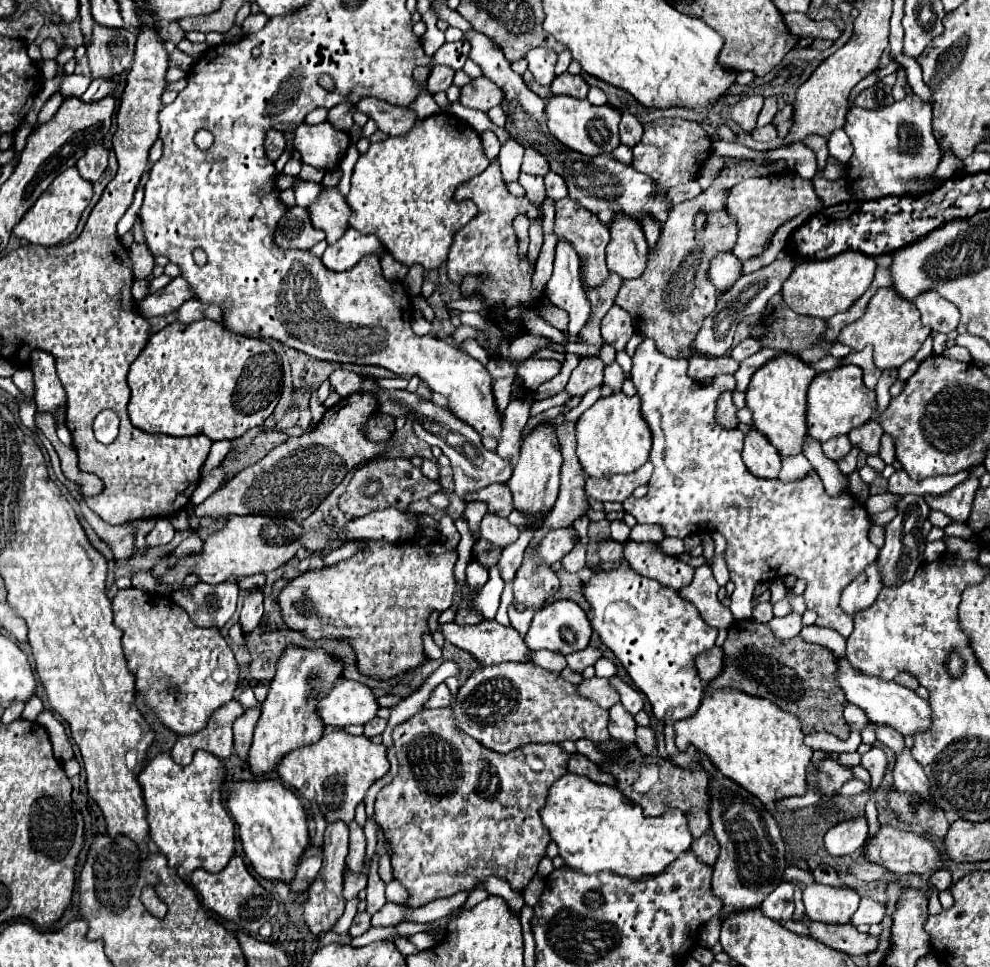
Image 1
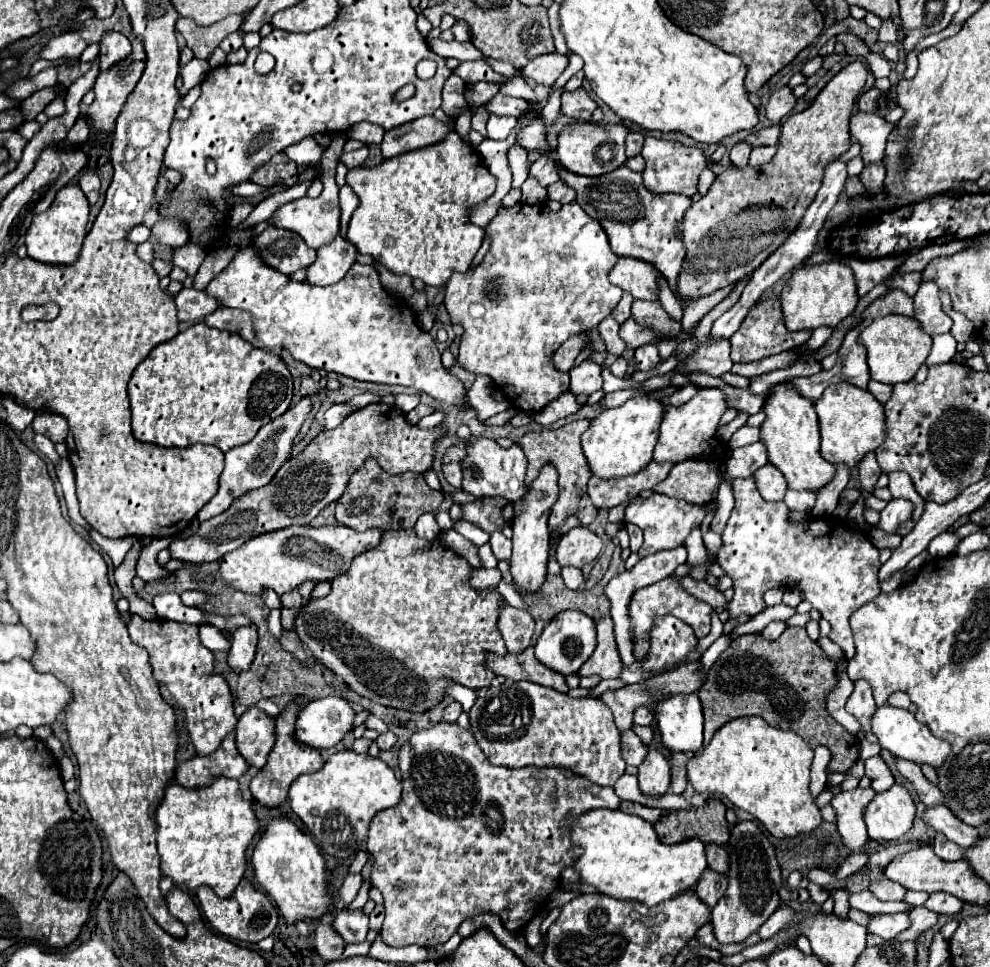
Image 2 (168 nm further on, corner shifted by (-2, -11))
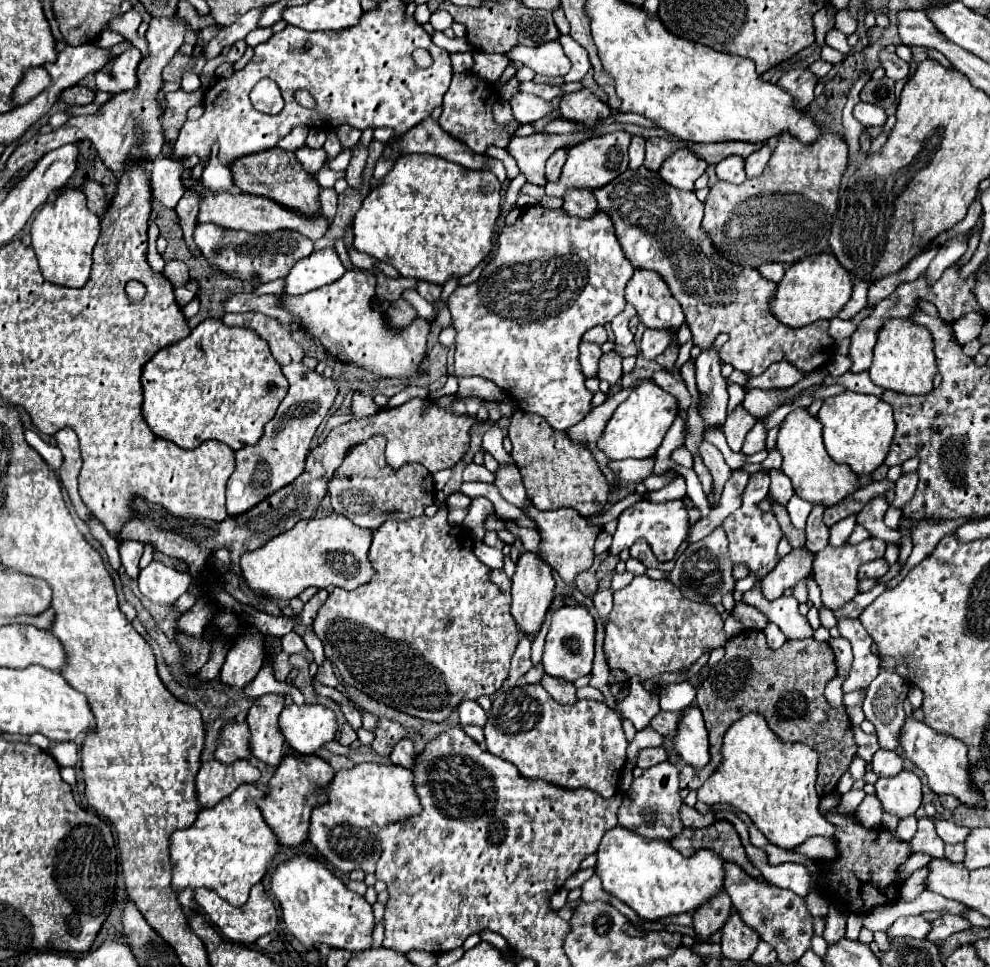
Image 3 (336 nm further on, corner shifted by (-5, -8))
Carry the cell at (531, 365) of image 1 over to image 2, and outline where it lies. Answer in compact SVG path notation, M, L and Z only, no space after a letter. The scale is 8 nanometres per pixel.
M518 202L508 210L500 208L486 232L492 238L492 248L484 256L484 262L472 272L452 274L446 286L444 306L448 314L456 314L456 322L464 328L456 360L464 370L492 378L516 410L540 412L564 394L570 382L568 372L554 368L554 350L568 336L596 328L620 302L622 290L608 280L608 270L612 270L618 258L612 254L600 222L590 218L578 202L564 204L558 212L552 212L546 204Z

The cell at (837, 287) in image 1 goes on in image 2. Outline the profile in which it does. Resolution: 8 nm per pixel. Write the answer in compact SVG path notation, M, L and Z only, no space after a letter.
M832 260L794 270L790 280L782 288L780 300L786 328L790 332L798 332L798 330L814 330L818 326L834 328L838 322L842 322L846 316L854 312L858 304L858 294L852 270L846 264Z

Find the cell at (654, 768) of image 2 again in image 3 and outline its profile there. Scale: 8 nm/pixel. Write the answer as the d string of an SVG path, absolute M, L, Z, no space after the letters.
M663 761L657 763L655 767L649 767L643 771L641 777L637 777L629 791L625 793L623 805L619 807L619 825L627 827L627 829L635 829L639 831L639 835L643 835L645 839L671 839L673 835L677 835L683 825L679 819L679 807L683 805L683 799L679 795L679 771L673 763Z

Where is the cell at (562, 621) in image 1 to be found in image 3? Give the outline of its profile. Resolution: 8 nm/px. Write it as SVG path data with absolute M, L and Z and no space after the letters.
M565 605L553 613L553 621L545 641L543 653L543 669L549 675L563 677L569 683L591 673L593 663L593 647L595 647L595 619L585 605Z

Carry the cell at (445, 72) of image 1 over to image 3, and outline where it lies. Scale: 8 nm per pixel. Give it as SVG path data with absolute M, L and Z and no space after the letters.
M465 71L465 73L455 73L451 87L443 99L443 113L439 117L439 125L451 133L453 137L461 139L463 143L467 143L473 151L477 153L485 153L485 149L489 145L497 145L497 147L507 147L509 143L509 135L519 127L519 123L511 123L507 127L501 127L493 121L491 115L491 107L493 103L499 99L499 93L495 91L495 87L485 81L481 81L475 73Z

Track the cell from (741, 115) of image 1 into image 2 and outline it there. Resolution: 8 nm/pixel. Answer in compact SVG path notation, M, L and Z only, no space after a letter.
M738 142L732 150L730 150L730 162L734 164L734 168L744 168L748 166L748 156L750 156L750 146L744 144L744 142Z

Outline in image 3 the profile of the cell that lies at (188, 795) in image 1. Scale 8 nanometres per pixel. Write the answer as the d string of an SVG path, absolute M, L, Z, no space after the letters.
M245 783L215 807L199 809L191 827L177 829L175 835L171 835L171 887L175 891L207 887L231 905L243 905L247 901L249 889L261 881L277 853L277 837L271 827L267 827L255 803L259 797L263 797L263 791L257 789L257 785Z

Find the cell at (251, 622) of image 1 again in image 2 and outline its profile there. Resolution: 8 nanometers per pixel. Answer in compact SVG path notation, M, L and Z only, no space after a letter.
M244 626L232 632L232 646L228 652L228 664L232 670L244 672L250 668L252 658L256 654L256 642L258 642L256 626Z

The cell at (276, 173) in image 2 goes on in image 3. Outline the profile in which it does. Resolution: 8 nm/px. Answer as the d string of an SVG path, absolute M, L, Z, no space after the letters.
M273 147L271 151L261 151L259 155L249 155L247 159L239 159L233 171L233 181L243 193L253 193L253 195L263 195L269 197L285 207L291 207L303 215L313 215L319 213L319 183L313 175L309 175L301 163L297 161L295 153L283 151L279 147Z

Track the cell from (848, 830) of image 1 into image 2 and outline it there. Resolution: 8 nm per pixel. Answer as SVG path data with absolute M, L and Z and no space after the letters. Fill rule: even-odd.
M894 784L892 788L878 792L866 810L866 826L868 836L874 840L898 840L902 838L914 822L916 804L910 792ZM878 802L878 804L874 804Z

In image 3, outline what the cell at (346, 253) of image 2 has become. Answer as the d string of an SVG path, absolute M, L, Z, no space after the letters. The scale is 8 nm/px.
M335 247L313 251L309 257L295 263L295 267L291 269L291 275L287 275L285 293L291 293L291 295L309 293L317 287L337 281L343 273L345 273L345 267Z

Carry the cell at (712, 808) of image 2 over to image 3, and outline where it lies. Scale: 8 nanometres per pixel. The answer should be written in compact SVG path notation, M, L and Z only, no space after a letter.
M715 821L703 829L691 829L691 833L679 833L669 843L683 855L693 855L695 849L707 847L725 861L733 861L741 865L757 881L765 882L760 871L749 863L739 833L729 821Z

